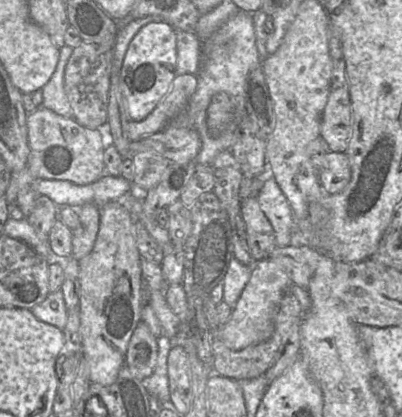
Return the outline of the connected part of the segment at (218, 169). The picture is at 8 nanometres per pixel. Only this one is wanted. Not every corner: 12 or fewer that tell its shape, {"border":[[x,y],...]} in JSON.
{"border":[[231,150],[212,162],[213,192],[234,229],[233,254],[253,268],[240,214],[240,164]]}

